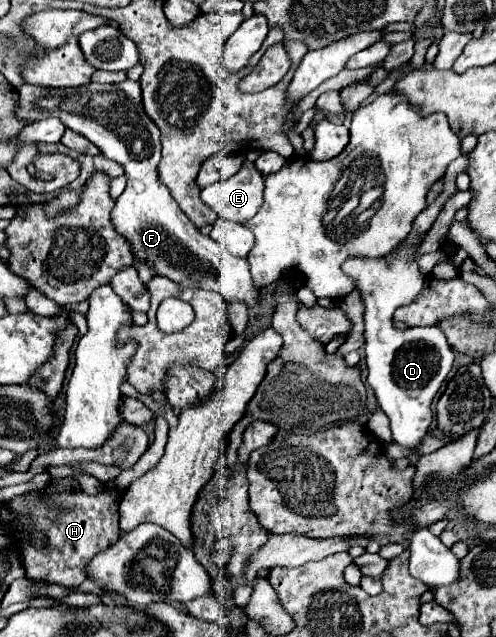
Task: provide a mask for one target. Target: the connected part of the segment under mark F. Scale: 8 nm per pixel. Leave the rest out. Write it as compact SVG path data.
M123 80L119 84L85 84L79 88L43 88L23 84L19 88L17 116L33 122L55 116L67 128L91 140L105 158L123 166L127 186L115 202L111 222L131 244L137 262L151 264L155 276L169 278L179 284L179 288L209 288L219 292L225 302L243 302L249 308L257 304L261 288L253 282L247 258L229 254L211 236L201 234L201 230L187 220L169 190L159 182L159 128L143 110L141 88L137 82Z

